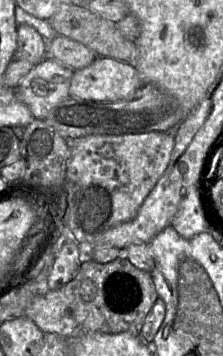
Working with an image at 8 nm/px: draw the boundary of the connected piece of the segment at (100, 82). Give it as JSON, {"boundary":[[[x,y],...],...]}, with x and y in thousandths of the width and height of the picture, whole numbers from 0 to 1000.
{"boundary":[[[435,160],[399,185],[332,197],[309,275],[430,287],[583,278],[646,236],[601,185],[489,160]]]}

